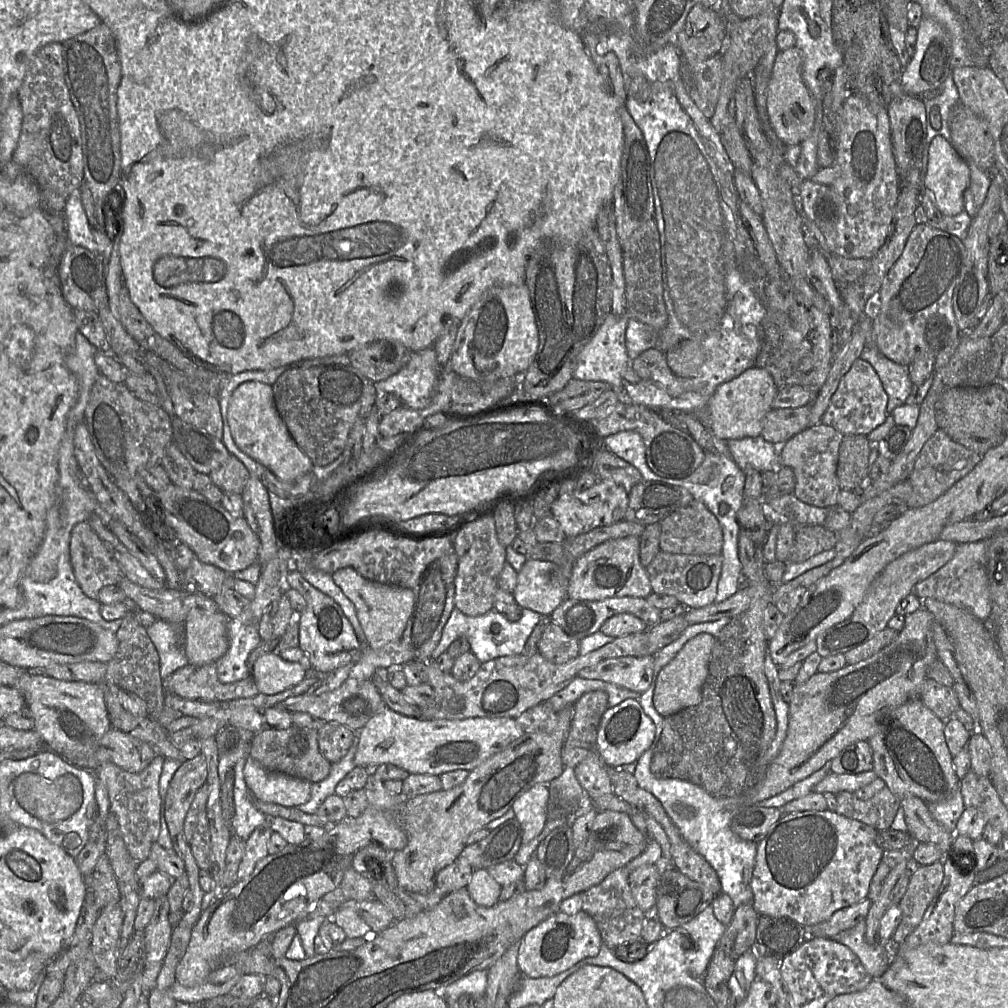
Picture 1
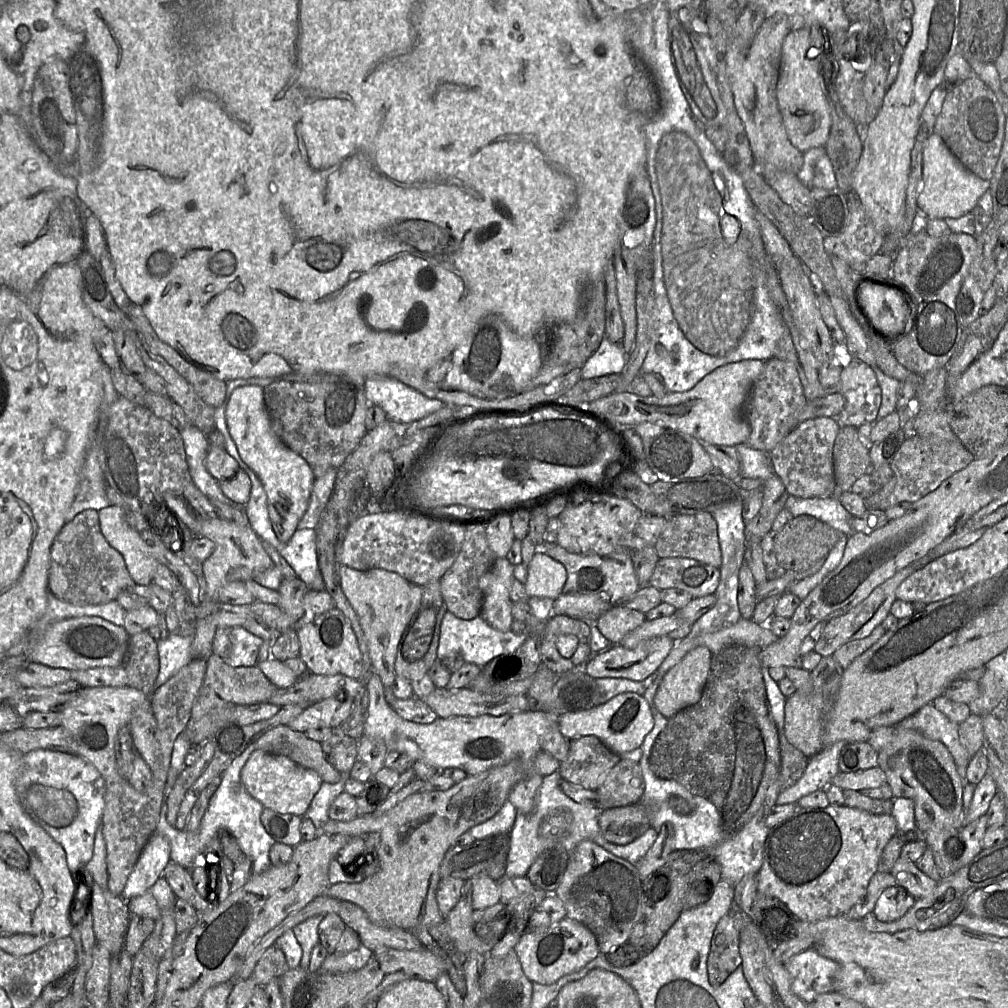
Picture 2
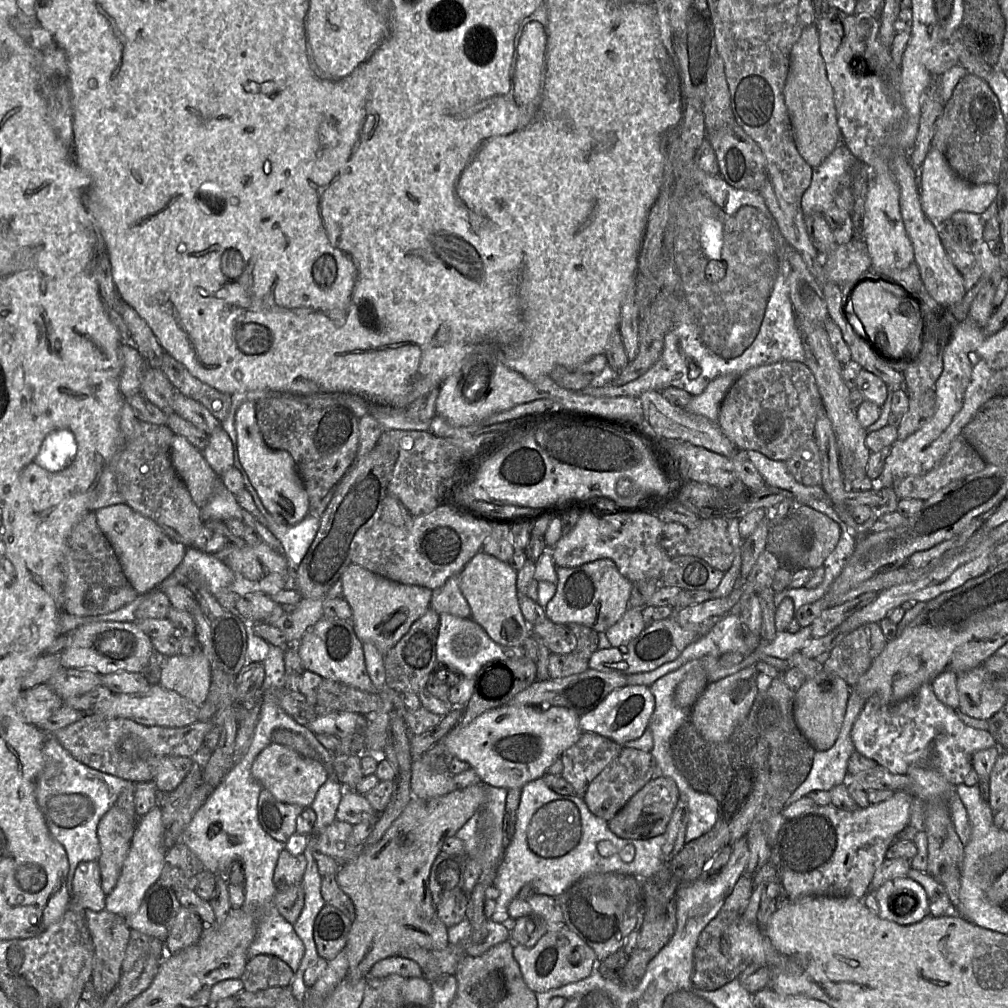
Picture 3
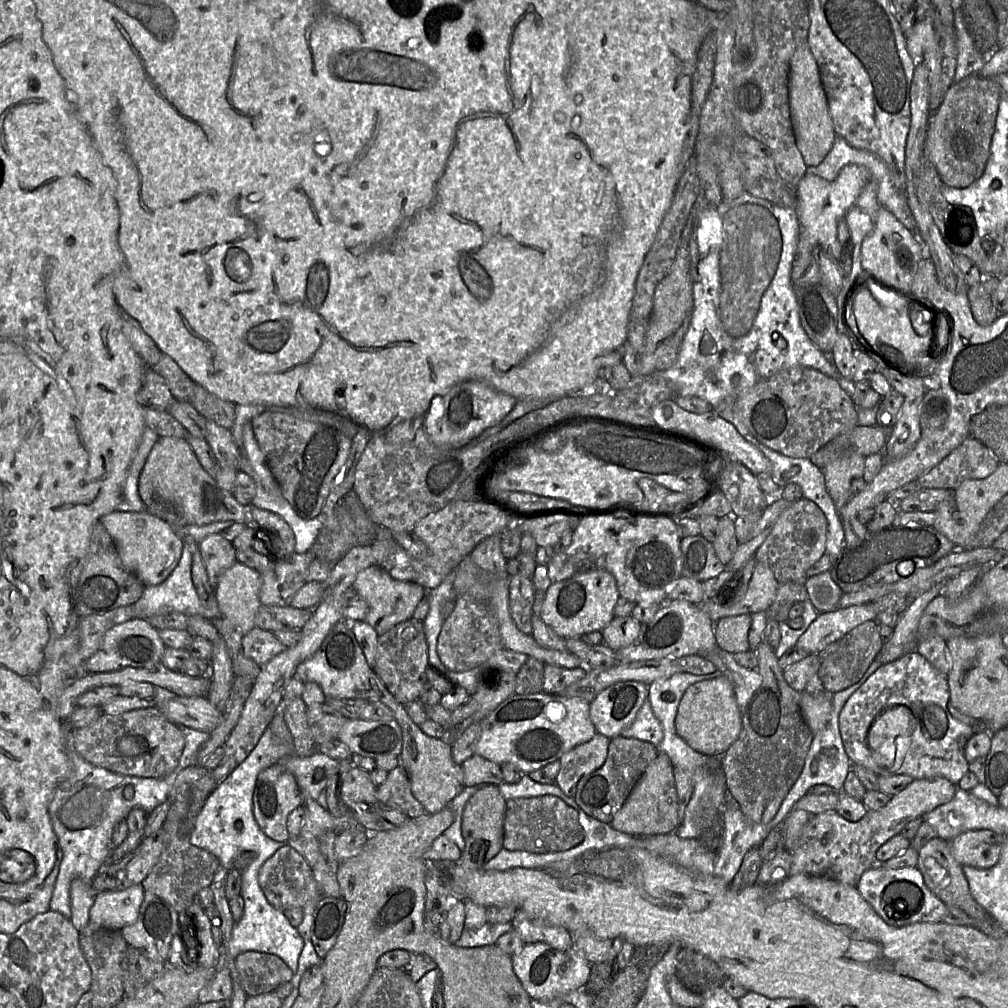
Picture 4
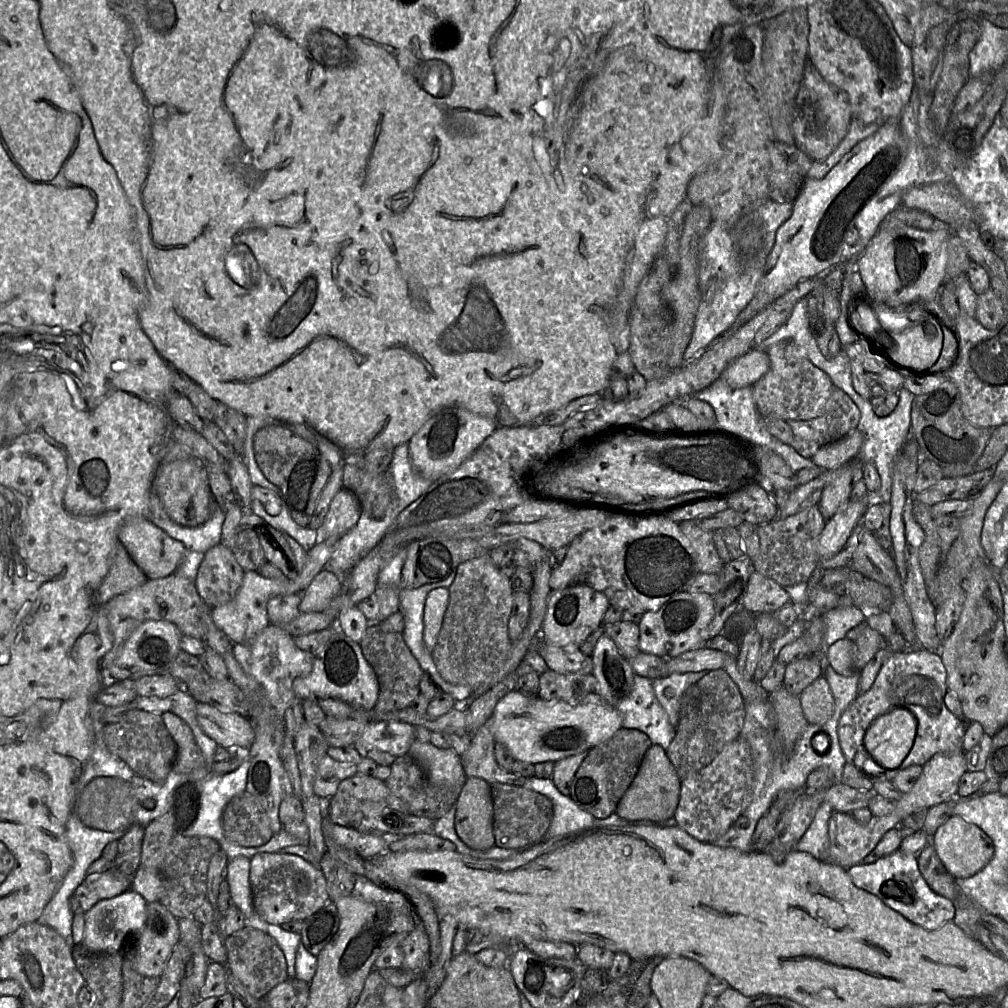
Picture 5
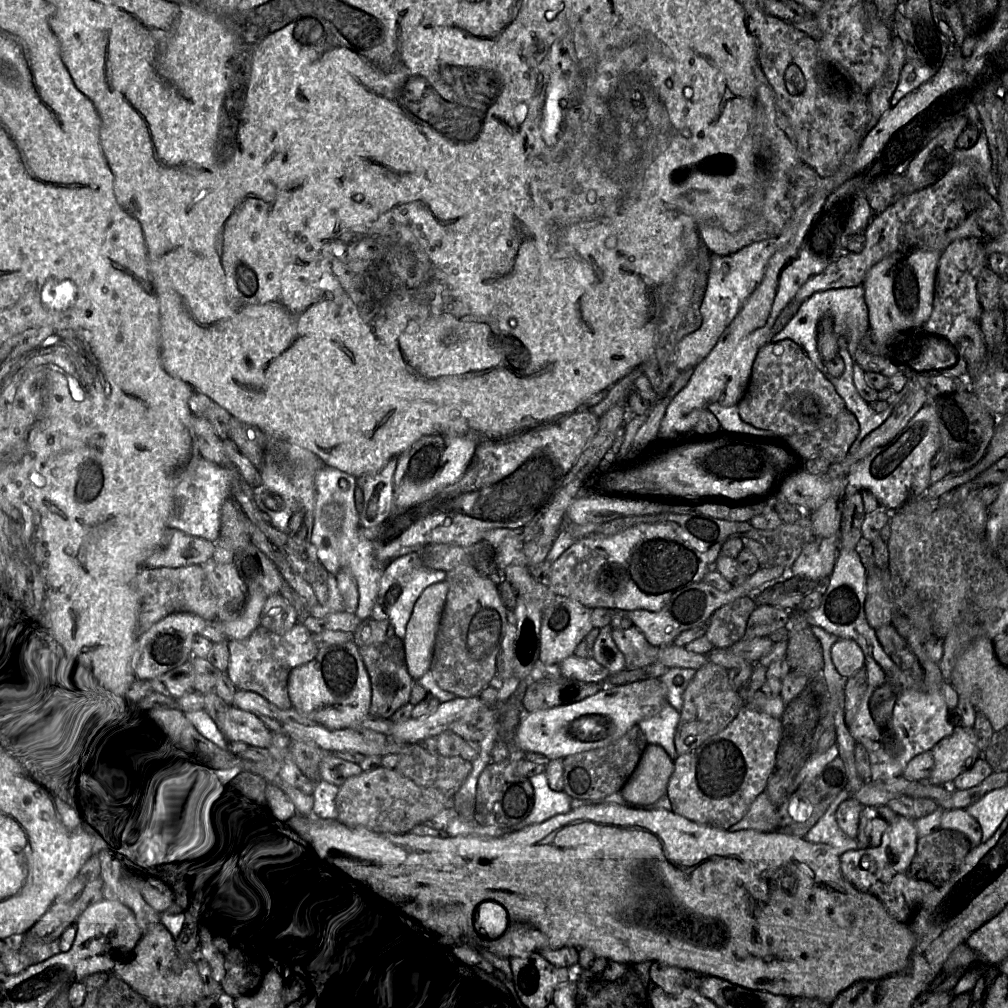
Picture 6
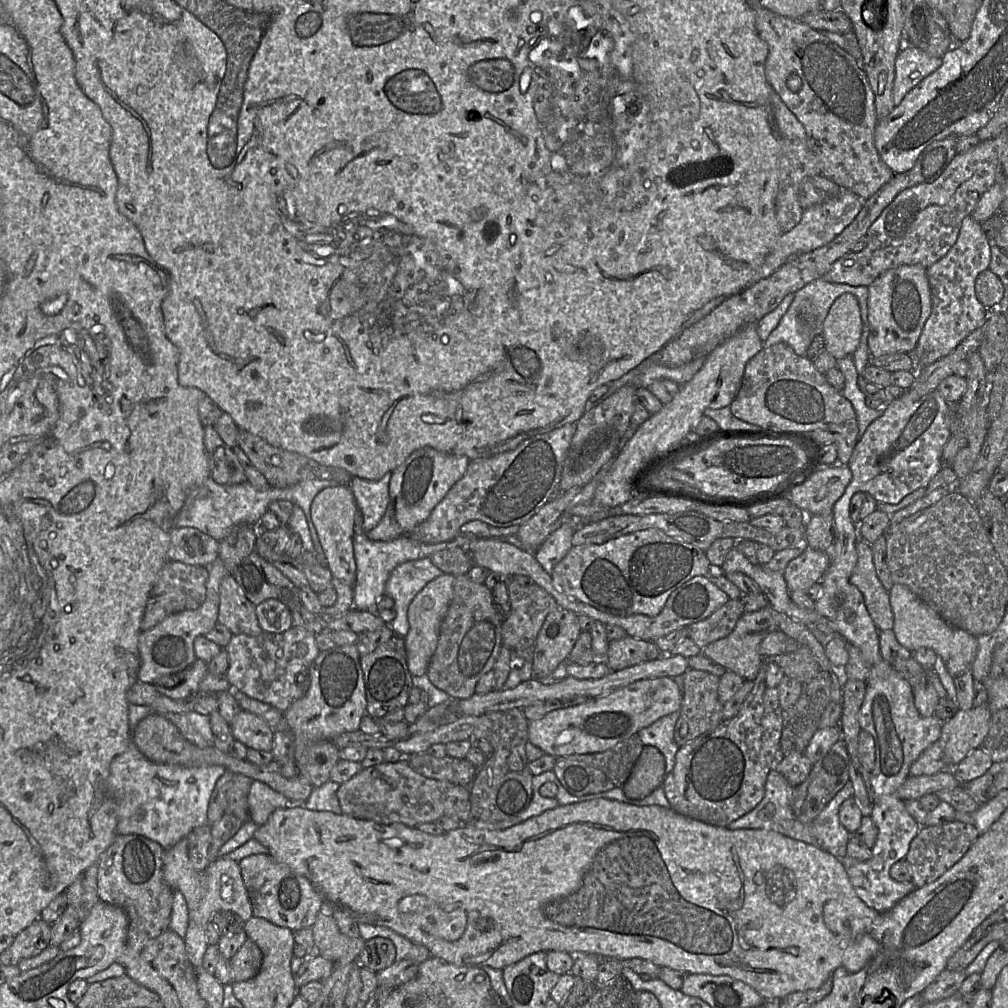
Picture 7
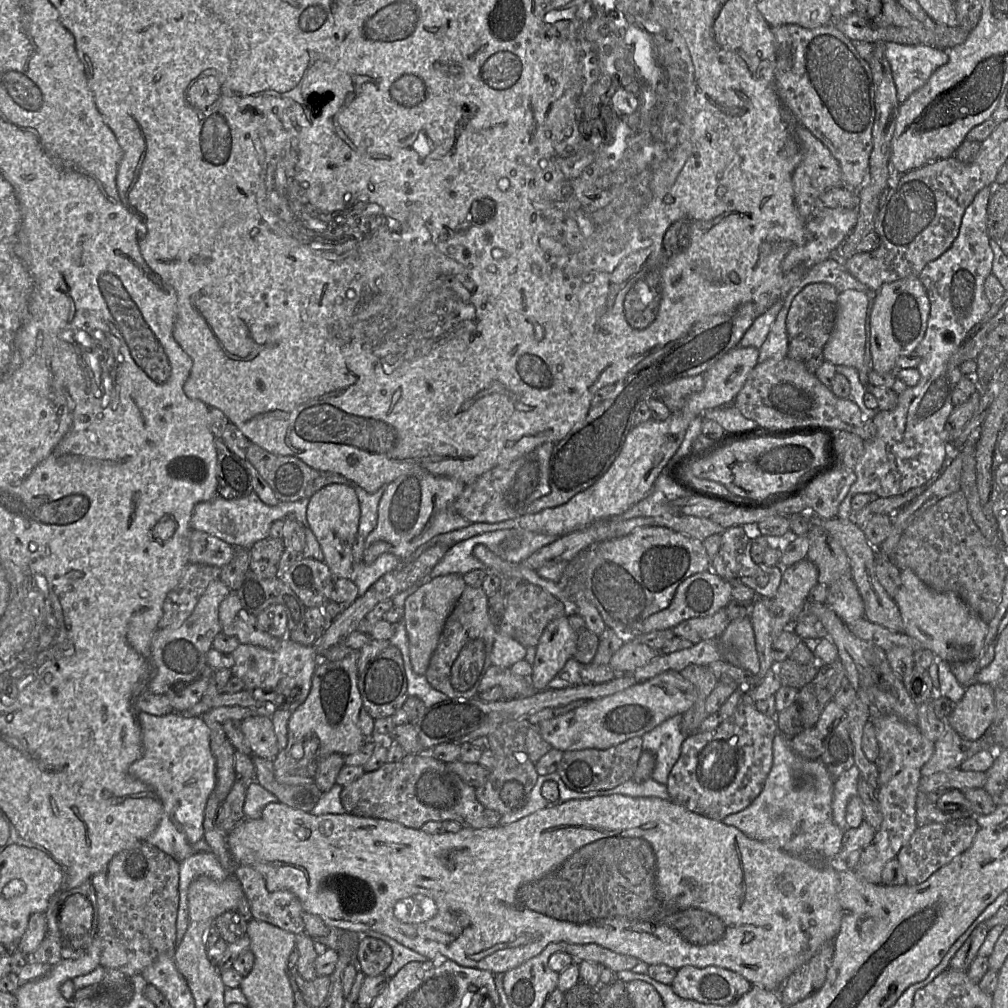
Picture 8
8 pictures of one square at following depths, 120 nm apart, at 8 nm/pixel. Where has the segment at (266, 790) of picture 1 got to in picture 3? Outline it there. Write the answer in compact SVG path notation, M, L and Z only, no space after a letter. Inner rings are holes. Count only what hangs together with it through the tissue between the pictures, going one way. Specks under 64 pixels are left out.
M271 743L255 758L252 776L277 800L307 808L314 801L319 788L330 778L325 766L315 759L302 756L292 748Z

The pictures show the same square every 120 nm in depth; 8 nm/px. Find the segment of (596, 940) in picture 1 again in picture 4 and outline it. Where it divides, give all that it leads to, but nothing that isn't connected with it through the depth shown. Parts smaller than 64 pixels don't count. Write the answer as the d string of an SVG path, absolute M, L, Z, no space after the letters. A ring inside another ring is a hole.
M543 942L525 944L519 952L512 955L512 965L530 998L539 1001L550 1001L576 989L585 988L591 972L590 962L575 945L568 950L557 950Z

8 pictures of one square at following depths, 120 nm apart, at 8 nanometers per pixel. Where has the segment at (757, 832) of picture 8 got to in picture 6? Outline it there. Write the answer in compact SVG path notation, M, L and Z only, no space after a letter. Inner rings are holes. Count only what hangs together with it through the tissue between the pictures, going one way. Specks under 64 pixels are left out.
M764 791L752 803L744 817L725 831L734 833L744 829L753 829L760 832L773 832L778 828L778 807L772 804Z

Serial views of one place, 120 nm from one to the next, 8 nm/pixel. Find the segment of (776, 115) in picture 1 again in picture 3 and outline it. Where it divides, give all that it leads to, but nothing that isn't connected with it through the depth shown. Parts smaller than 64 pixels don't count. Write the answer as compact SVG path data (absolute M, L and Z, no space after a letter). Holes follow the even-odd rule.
M815 24L804 27L799 39L791 49L784 98L796 148L811 168L818 167L841 143L841 132L837 124L833 89L827 79Z

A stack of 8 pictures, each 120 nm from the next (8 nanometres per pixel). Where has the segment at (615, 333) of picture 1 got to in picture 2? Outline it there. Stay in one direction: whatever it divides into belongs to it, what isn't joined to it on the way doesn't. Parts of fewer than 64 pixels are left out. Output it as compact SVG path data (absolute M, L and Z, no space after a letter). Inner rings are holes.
M604 337L597 350L581 367L582 379L592 379L607 374L621 373L627 361L621 343L611 342Z

